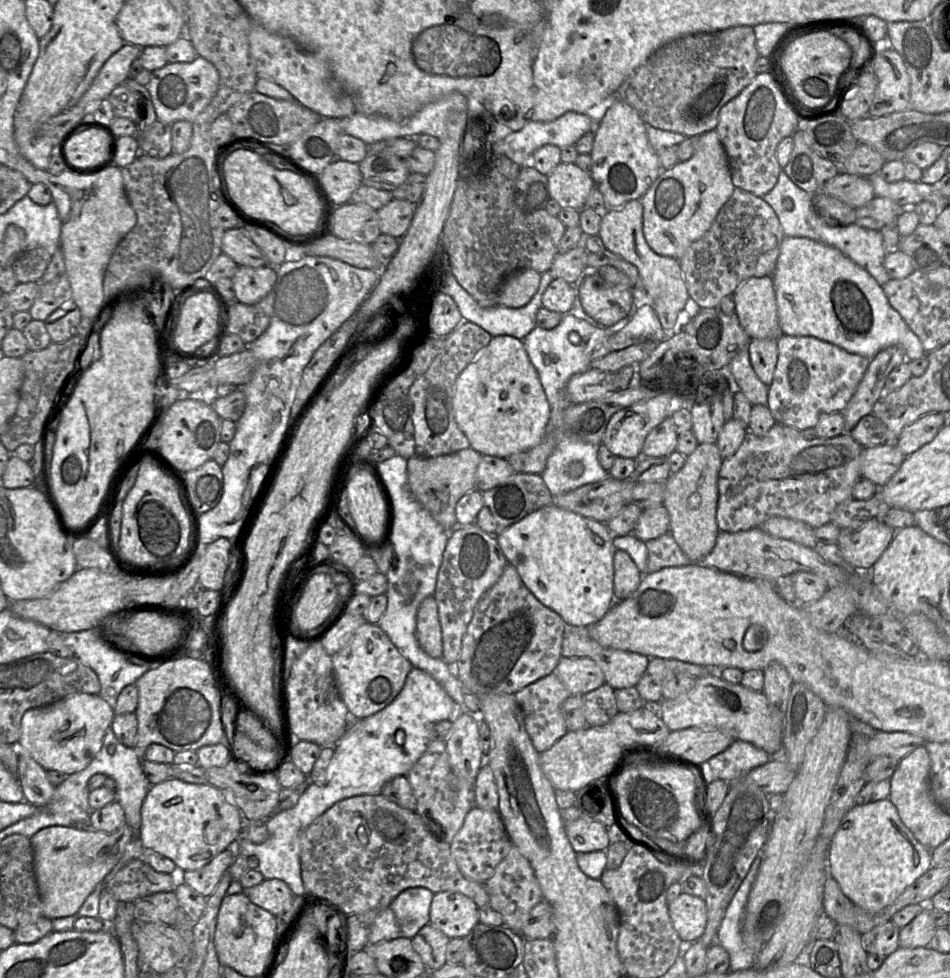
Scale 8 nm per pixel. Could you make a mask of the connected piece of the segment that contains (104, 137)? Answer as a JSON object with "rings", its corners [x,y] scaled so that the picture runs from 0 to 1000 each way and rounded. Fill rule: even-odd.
{"rings":[[[93,132],[78,138],[69,147],[73,165],[92,171],[108,165],[114,155],[114,138],[105,132]]]}

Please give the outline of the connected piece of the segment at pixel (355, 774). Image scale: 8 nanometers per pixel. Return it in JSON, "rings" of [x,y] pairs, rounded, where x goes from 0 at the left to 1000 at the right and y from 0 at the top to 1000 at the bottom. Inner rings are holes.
{"rings":[[[434,683],[428,690],[425,701],[419,712],[404,725],[394,731],[373,736],[368,732],[368,741],[356,760],[352,763],[352,772],[344,785],[344,802],[333,803],[325,799],[325,804],[316,814],[313,822],[297,829],[280,839],[282,857],[276,863],[267,863],[261,858],[247,859],[240,867],[246,866],[246,875],[269,875],[273,879],[272,890],[278,899],[295,899],[302,903],[309,916],[318,916],[317,921],[325,920],[317,895],[316,882],[316,851],[320,850],[334,835],[339,833],[354,820],[380,813],[397,813],[403,804],[418,793],[427,793],[447,769],[457,754],[457,741],[472,736],[478,718],[465,701],[451,688]]]}

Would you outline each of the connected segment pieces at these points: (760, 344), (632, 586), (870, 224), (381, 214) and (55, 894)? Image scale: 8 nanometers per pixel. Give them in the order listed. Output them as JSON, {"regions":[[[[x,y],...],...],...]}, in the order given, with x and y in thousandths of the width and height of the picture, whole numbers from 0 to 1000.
{"regions":[[[[819,346],[791,347],[787,352],[789,371],[798,387],[807,395],[814,389],[819,367]]],[[[656,562],[646,565],[646,611],[648,615],[663,610],[673,600],[676,587],[662,566]]],[[[921,200],[917,206],[901,214],[900,229],[917,235],[927,235],[935,228],[943,225],[951,212],[942,206]]],[[[414,203],[400,213],[397,218],[401,238],[421,245],[431,234],[438,213],[439,209],[423,203]]],[[[133,840],[117,853],[94,846],[67,845],[52,845],[38,851],[32,860],[44,936],[55,941],[81,935],[91,918],[123,884],[140,856]]]]}

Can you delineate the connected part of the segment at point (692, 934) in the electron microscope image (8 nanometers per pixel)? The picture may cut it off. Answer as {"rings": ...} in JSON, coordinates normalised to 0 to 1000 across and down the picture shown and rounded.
{"rings":[[[718,912],[703,925],[704,937],[719,965],[737,960],[744,946],[742,919]]]}

